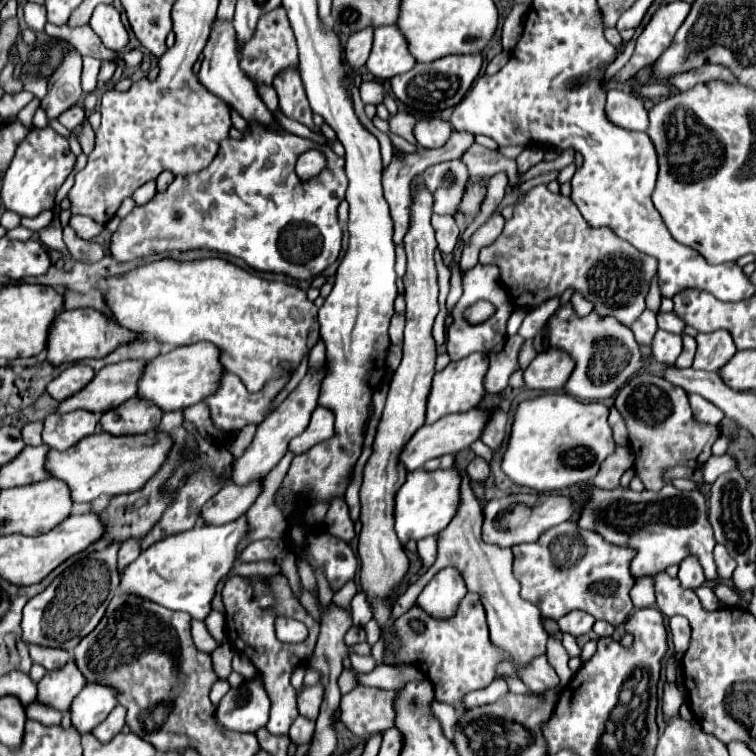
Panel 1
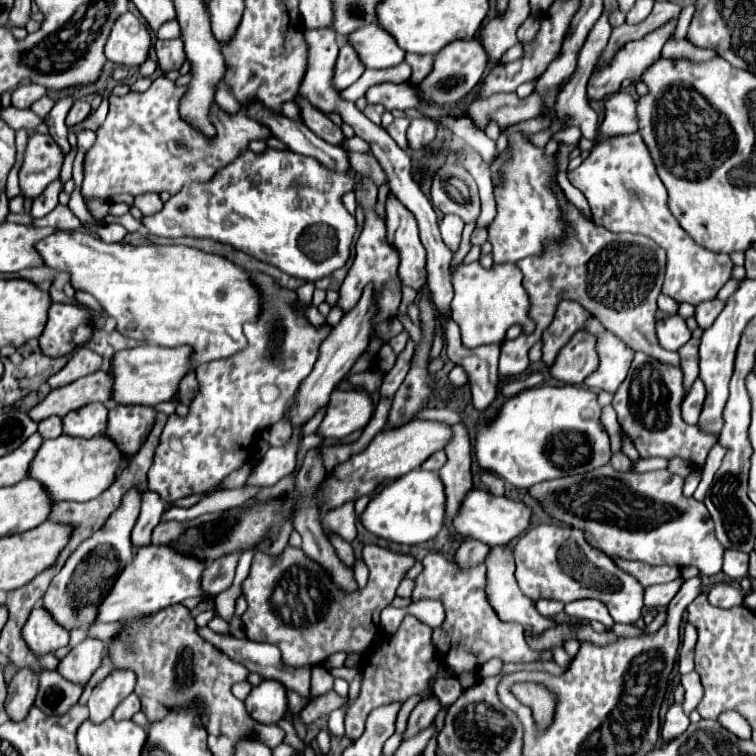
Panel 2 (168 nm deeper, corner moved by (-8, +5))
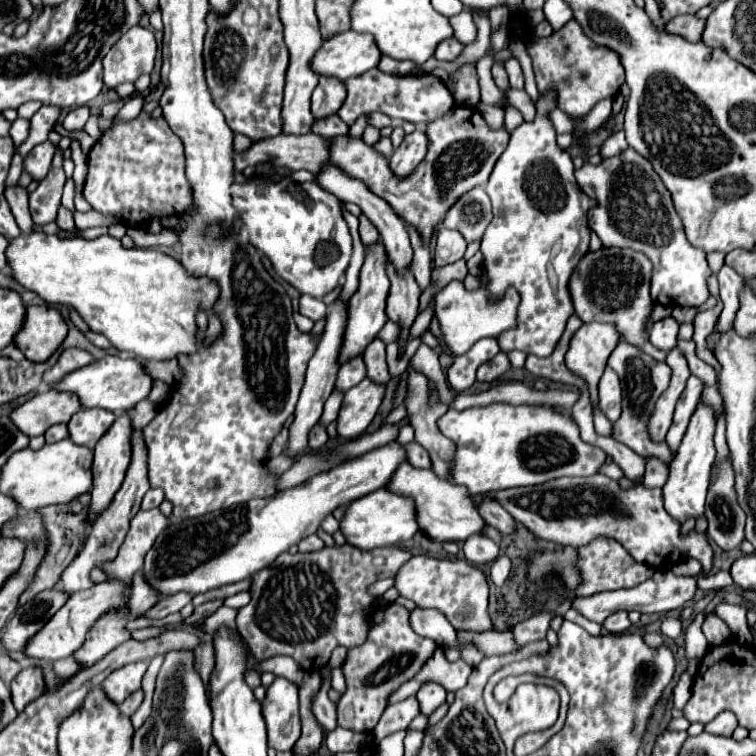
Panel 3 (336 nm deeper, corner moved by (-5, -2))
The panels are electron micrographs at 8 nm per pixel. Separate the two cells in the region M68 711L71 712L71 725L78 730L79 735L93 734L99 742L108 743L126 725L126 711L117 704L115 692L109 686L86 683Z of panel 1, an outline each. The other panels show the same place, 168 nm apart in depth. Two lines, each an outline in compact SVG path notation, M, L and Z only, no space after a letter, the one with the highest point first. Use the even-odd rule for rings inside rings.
M86 683L68 710L71 712L71 725L78 730L79 735L88 734L101 724L117 705L112 688Z
M117 705L101 724L93 728L90 734L93 734L99 742L108 743L116 734L122 732L124 725L126 725L126 711L124 711L121 705Z

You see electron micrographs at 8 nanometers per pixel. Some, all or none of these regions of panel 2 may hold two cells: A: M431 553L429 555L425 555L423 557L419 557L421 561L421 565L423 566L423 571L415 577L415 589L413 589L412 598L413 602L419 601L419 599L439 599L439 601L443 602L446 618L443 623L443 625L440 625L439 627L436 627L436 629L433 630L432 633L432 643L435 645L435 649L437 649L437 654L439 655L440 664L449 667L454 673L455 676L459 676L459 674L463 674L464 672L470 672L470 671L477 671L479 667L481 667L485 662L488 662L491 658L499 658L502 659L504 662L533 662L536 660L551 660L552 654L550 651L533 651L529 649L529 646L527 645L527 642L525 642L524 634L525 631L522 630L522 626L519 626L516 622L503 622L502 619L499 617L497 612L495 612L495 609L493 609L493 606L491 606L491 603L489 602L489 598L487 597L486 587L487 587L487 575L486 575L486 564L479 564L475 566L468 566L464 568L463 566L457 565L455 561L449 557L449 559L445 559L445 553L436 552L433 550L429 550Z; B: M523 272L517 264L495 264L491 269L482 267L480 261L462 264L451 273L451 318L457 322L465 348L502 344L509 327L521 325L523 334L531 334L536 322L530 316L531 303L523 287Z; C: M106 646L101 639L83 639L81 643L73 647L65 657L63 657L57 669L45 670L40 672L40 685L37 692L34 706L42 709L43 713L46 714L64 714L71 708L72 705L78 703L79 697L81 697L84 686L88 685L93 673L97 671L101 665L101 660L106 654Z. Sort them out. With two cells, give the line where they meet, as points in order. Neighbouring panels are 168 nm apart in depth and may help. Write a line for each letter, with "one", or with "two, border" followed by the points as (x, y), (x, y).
A: one
B: one
C: two, border (57, 668), (64, 677), (84, 685)

